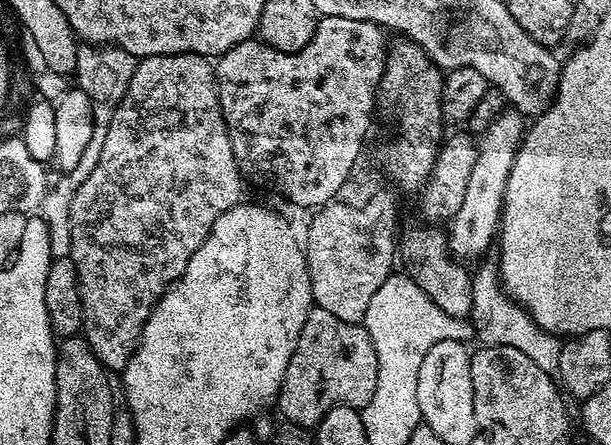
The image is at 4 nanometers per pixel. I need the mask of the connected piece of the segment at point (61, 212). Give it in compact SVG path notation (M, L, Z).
M82 45L78 48L78 65L76 70L76 87L83 90L91 98L94 106L94 132L86 155L78 162L76 169L66 174L59 174L56 182L46 193L46 199L40 208L40 218L50 229L50 254L54 259L69 259L70 257L70 206L76 189L96 169L96 158L100 149L104 149L104 137L108 133L108 125L112 121L112 113L118 108L118 102L128 89L128 81L132 81L132 73L136 73L138 59L122 47L109 45Z

